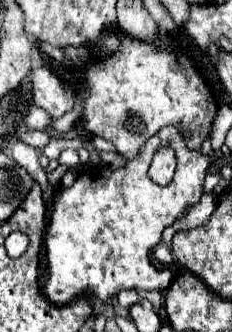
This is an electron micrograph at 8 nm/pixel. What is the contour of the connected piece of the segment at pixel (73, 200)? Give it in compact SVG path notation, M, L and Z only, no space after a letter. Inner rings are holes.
M165 126L159 134L151 136L137 158L129 160L123 168L111 170L107 166L91 168L81 174L73 186L57 192L53 200L53 212L49 218L45 234L45 274L43 274L43 294L49 302L65 306L77 298L95 296L101 302L115 298L121 290L165 290L171 284L171 272L157 272L151 264L149 254L161 242L161 232L171 226L179 216L193 208L203 194L203 180L211 158L201 150L187 148L187 136L177 126ZM169 142L177 152L177 170L167 186L157 186L147 176L153 154L161 144Z

